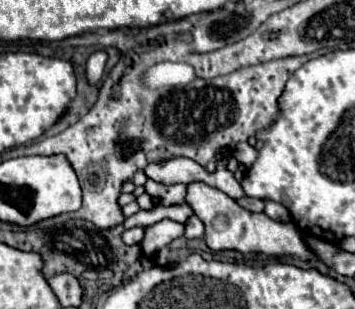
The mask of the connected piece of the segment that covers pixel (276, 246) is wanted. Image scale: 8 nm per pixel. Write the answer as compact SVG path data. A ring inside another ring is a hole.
M205 182L187 184L185 202L191 206L193 214L201 218L205 224L205 242L211 250L239 250L239 252L263 252L267 256L299 256L301 260L313 258L309 248L305 246L301 232L295 224L275 222L265 214L253 214L241 208L233 198L207 186Z

